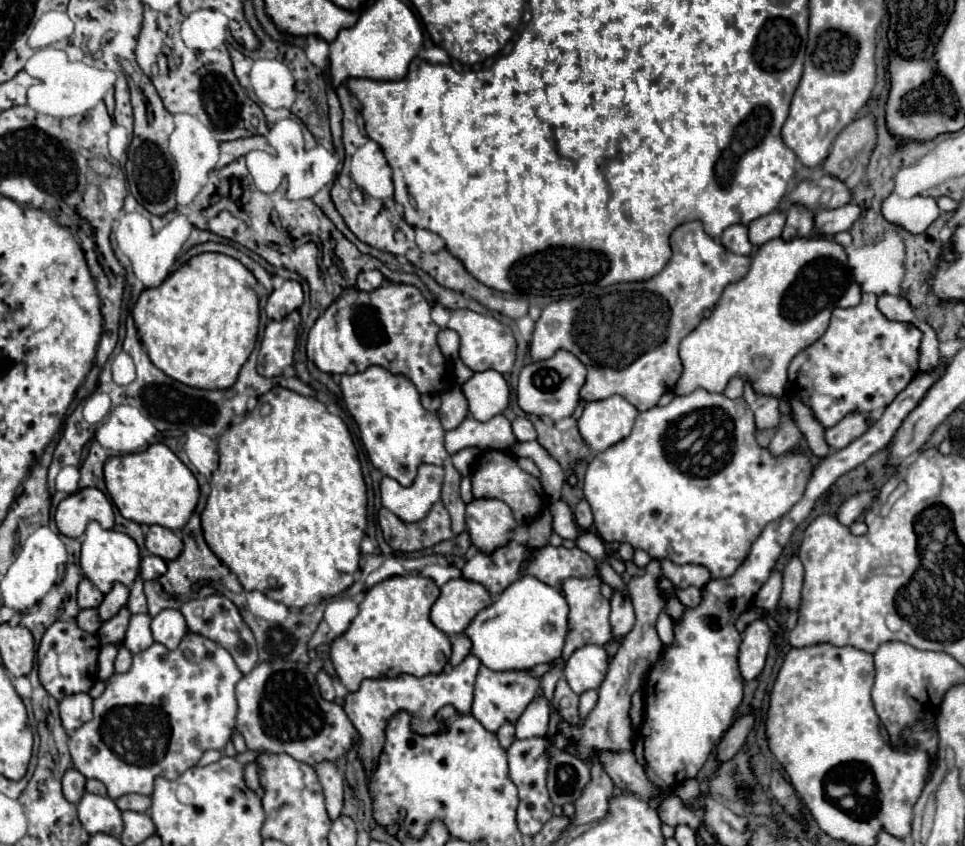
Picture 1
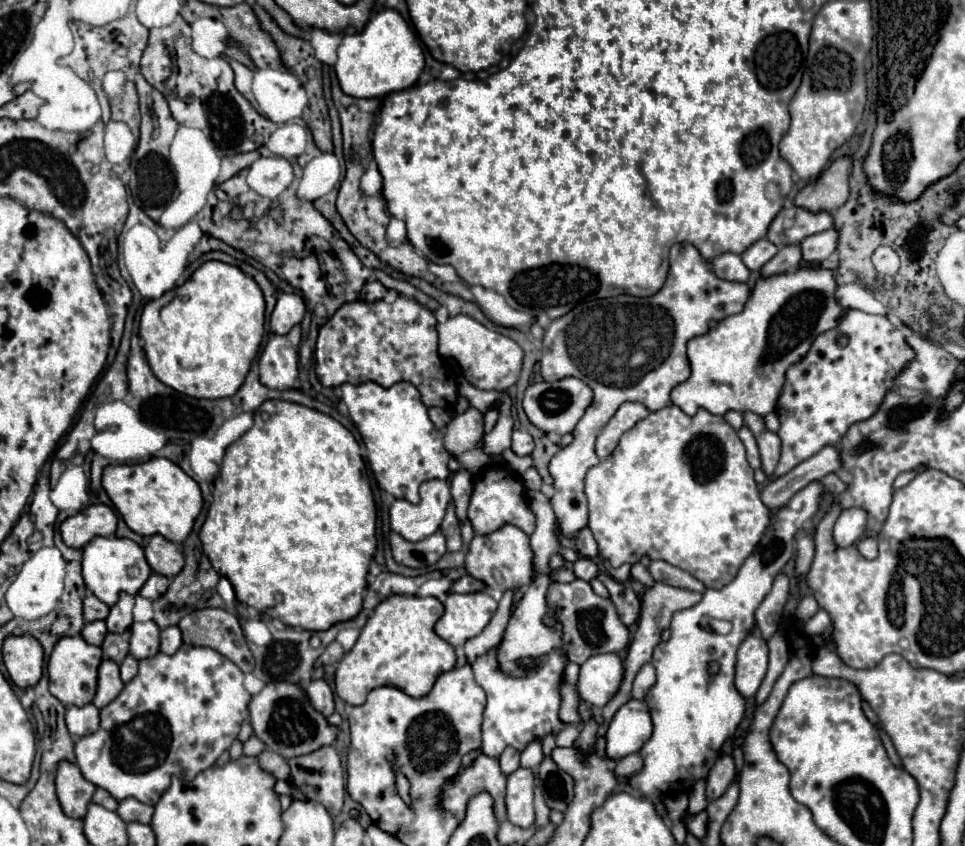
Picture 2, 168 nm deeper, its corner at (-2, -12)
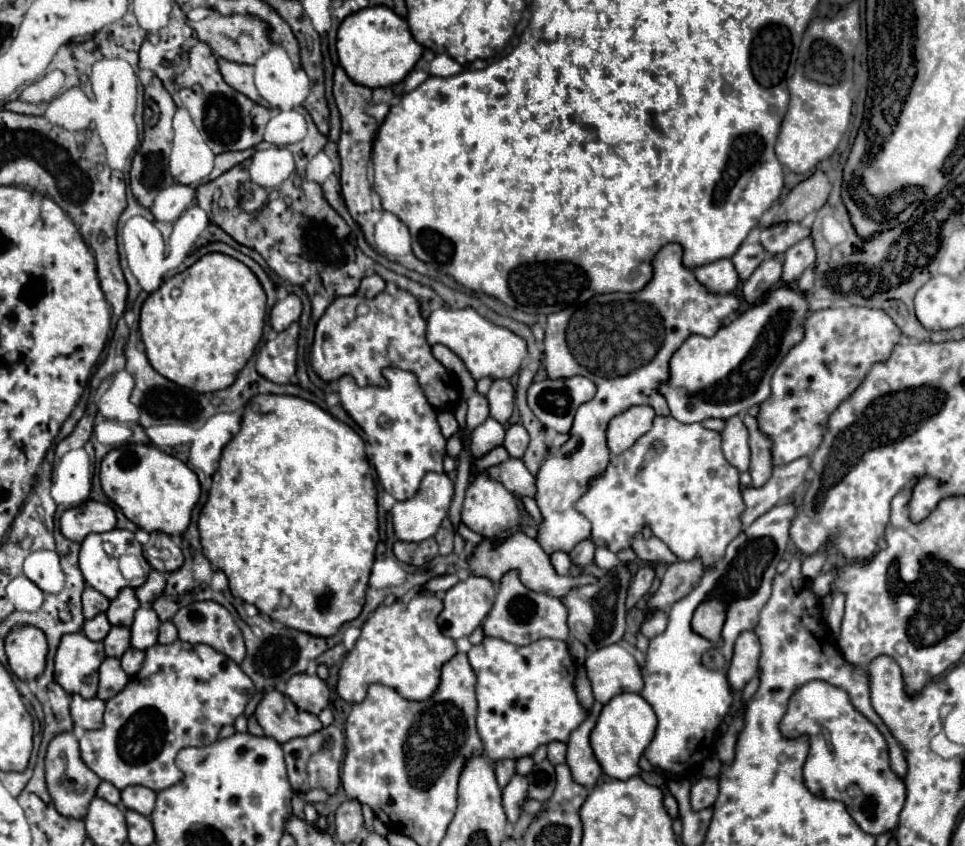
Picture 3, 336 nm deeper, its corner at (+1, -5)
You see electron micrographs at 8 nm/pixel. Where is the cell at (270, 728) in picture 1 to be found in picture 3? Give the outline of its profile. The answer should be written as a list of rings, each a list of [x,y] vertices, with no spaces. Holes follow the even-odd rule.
[[[279,689],[265,691],[263,699],[257,705],[255,717],[263,727],[267,737],[273,737],[279,743],[285,743],[295,737],[307,737],[319,731],[323,725],[313,713],[301,713],[285,693]]]

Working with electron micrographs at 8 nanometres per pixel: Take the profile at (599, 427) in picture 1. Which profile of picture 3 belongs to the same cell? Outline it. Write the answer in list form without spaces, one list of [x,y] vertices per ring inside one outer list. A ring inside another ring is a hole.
[[[633,405],[625,413],[619,413],[609,421],[607,445],[611,455],[619,455],[629,449],[643,433],[651,429],[655,411],[647,405]]]

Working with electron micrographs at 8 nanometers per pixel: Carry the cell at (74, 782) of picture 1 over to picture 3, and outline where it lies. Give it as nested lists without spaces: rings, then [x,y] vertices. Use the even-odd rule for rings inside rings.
[[[61,733],[57,735],[47,749],[45,757],[45,769],[47,769],[47,787],[49,795],[53,795],[55,809],[65,815],[65,817],[77,817],[83,819],[89,807],[89,801],[95,797],[95,789],[101,783],[101,779],[83,765],[83,759],[79,755],[79,743],[71,733]],[[69,743],[69,745],[67,745]],[[69,789],[69,791],[67,791]]]

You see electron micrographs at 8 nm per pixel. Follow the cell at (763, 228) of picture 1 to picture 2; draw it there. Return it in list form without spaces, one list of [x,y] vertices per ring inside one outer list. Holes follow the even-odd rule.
[[[762,238],[742,254],[742,262],[746,264],[748,270],[754,272],[754,270],[760,270],[772,256],[776,256],[776,252],[778,248],[774,244],[768,244],[766,238]]]

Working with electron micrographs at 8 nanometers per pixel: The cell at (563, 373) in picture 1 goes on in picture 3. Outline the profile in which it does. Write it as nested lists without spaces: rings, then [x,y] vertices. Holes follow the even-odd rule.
[[[587,377],[535,381],[527,389],[527,403],[535,417],[557,433],[569,433],[579,405],[595,395],[595,385]]]

